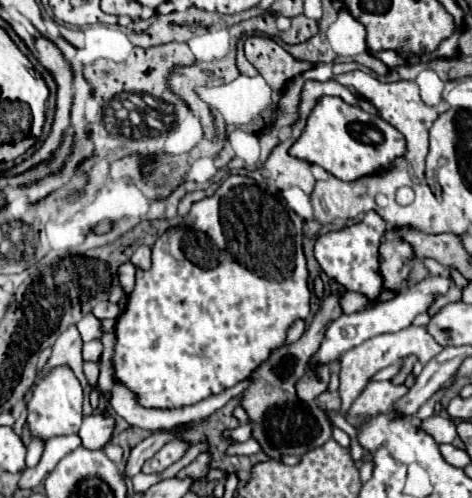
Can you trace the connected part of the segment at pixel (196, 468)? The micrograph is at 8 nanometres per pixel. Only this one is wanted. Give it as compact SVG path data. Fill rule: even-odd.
M211 450L201 452L201 454L191 462L191 464L187 464L187 466L177 474L177 478L191 478L193 482L199 482L201 478L207 476L209 466L211 466L211 460L213 460Z

